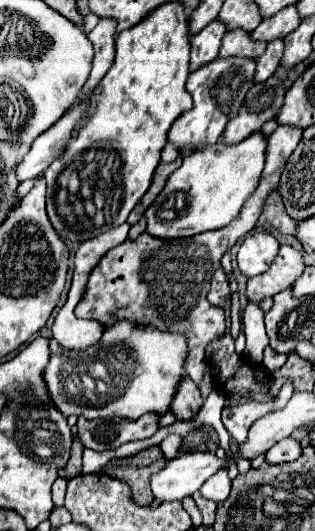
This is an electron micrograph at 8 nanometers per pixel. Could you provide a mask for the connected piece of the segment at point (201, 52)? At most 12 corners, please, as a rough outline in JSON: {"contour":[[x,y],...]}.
{"contour":[[220,19],[192,37],[190,71],[216,59],[226,27]]}

